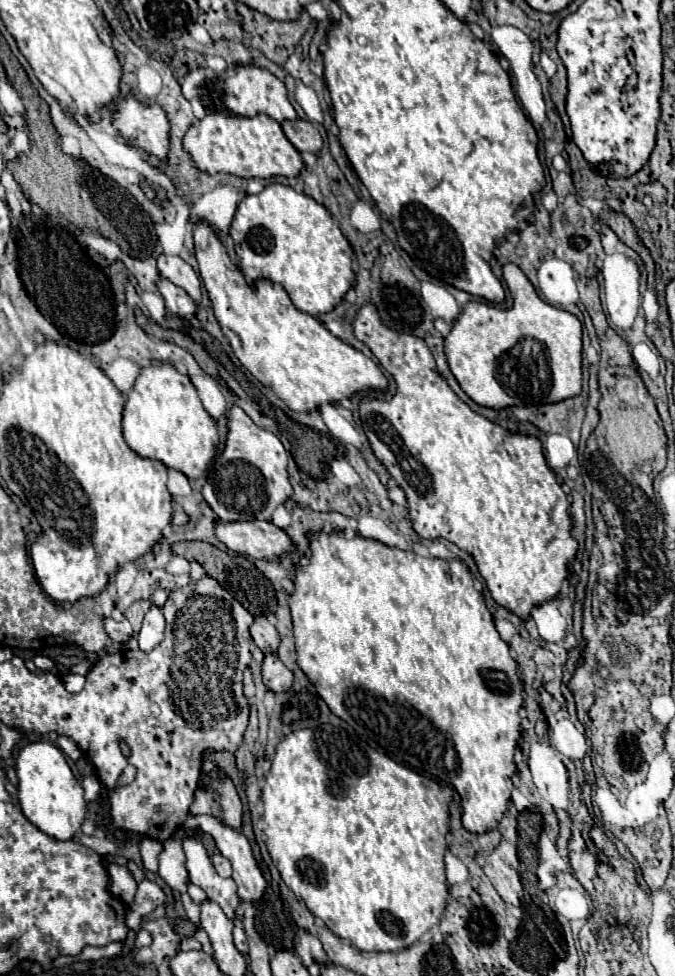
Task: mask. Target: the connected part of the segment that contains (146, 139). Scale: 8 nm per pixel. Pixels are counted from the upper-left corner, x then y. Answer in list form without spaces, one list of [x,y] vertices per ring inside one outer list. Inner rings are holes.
[[[125,98],[115,110],[117,130],[133,142],[133,146],[151,156],[165,158],[169,150],[169,122],[159,104],[143,106],[135,98]]]

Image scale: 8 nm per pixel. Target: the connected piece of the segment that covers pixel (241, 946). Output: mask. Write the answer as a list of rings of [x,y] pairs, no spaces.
[[[237,922],[237,924],[235,924],[235,930],[233,930],[233,940],[235,940],[235,948],[237,948],[241,954],[247,954],[247,938],[245,938],[243,924],[241,924],[241,922]]]

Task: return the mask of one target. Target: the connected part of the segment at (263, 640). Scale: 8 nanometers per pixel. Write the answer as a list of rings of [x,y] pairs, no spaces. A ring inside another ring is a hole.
[[[255,618],[251,624],[251,636],[259,648],[269,648],[271,652],[277,652],[279,646],[279,632],[267,618]]]

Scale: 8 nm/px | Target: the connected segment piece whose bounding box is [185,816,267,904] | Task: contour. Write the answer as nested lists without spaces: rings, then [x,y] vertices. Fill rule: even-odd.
[[[189,816],[185,826],[195,826],[215,838],[217,848],[233,866],[233,880],[237,882],[239,898],[243,902],[259,902],[267,882],[253,858],[247,838],[241,832],[223,826],[213,816]]]

